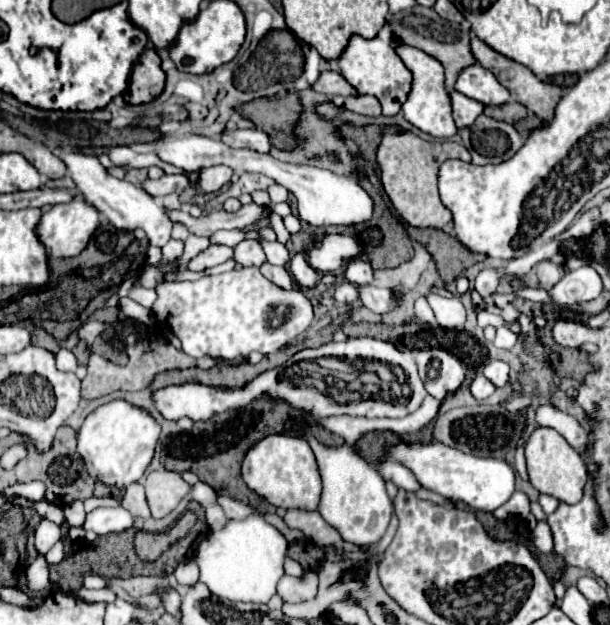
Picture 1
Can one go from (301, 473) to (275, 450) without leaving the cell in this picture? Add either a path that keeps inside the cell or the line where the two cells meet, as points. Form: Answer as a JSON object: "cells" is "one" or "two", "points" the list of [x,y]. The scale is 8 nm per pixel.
{"cells":"one","points":[[286,466]]}

